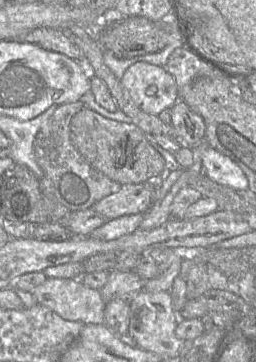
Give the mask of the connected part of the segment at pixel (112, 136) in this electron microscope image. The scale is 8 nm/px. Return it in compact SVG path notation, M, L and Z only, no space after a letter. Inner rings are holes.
M83 107L70 121L70 139L89 165L120 185L155 181L165 174L164 158L132 123L111 120Z

